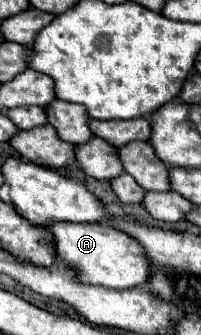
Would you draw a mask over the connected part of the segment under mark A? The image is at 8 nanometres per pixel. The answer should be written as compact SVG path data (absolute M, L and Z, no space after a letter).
M56 224L56 228L48 228L54 232L56 238L56 250L58 256L62 260L68 260L68 264L76 264L76 270L80 272L80 276L84 276L84 280L92 282L92 284L100 284L100 286L108 286L108 288L134 288L140 284L148 284L150 280L150 260L144 252L144 248L140 246L140 242L136 238L132 238L130 234L126 234L120 228L114 228L110 224Z

